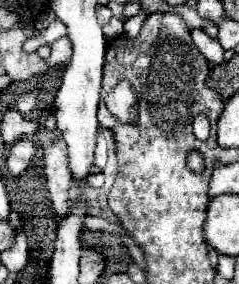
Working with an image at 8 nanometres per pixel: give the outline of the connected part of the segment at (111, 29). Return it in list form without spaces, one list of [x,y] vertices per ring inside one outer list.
[[[111,18],[111,20],[103,26],[103,34],[105,34],[107,38],[117,38],[117,36],[121,36],[121,34],[123,34],[123,22],[117,20],[117,18]]]

